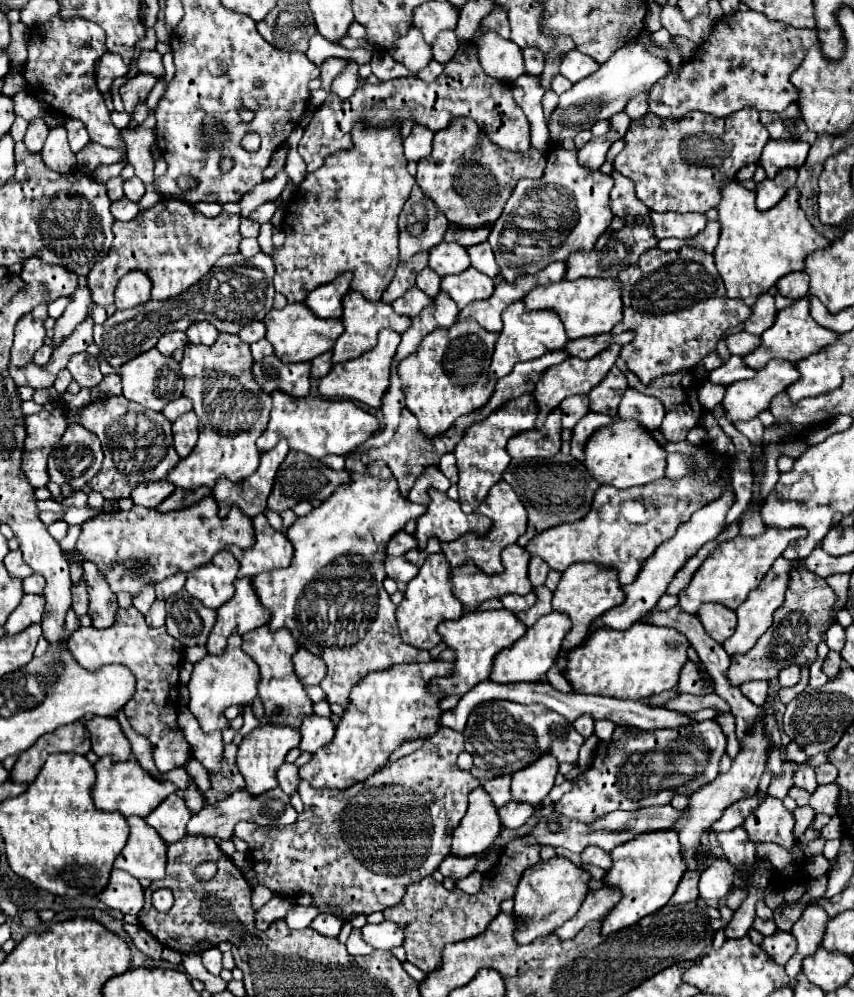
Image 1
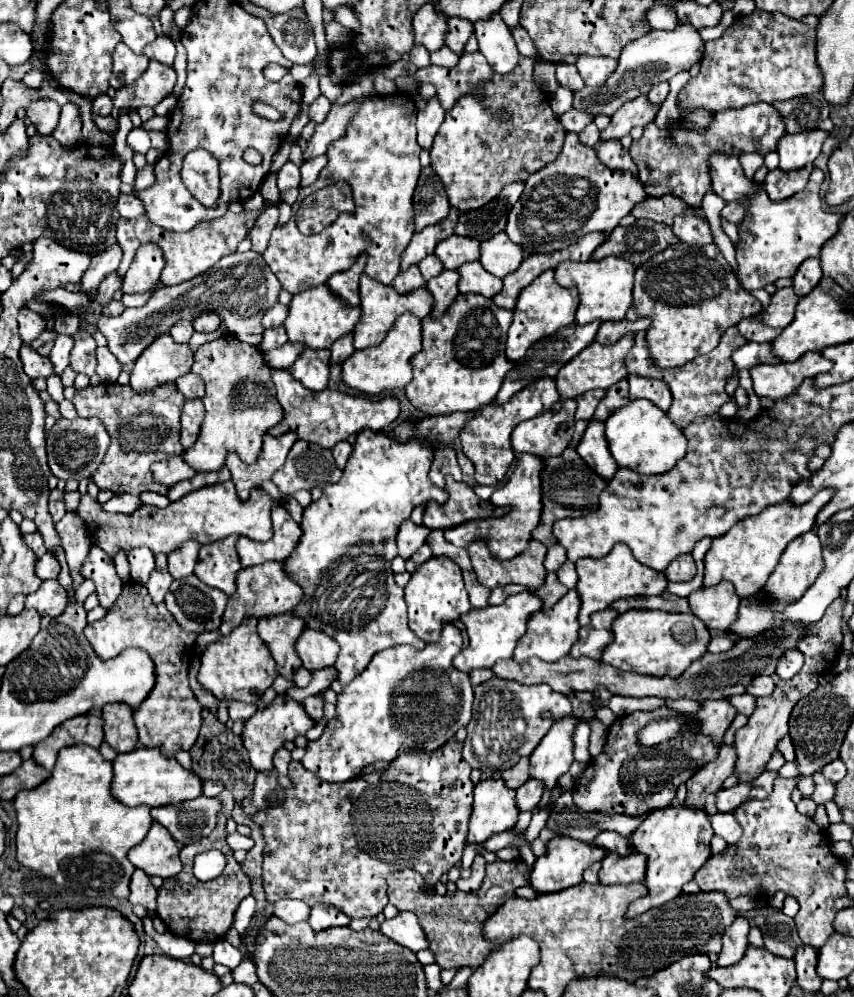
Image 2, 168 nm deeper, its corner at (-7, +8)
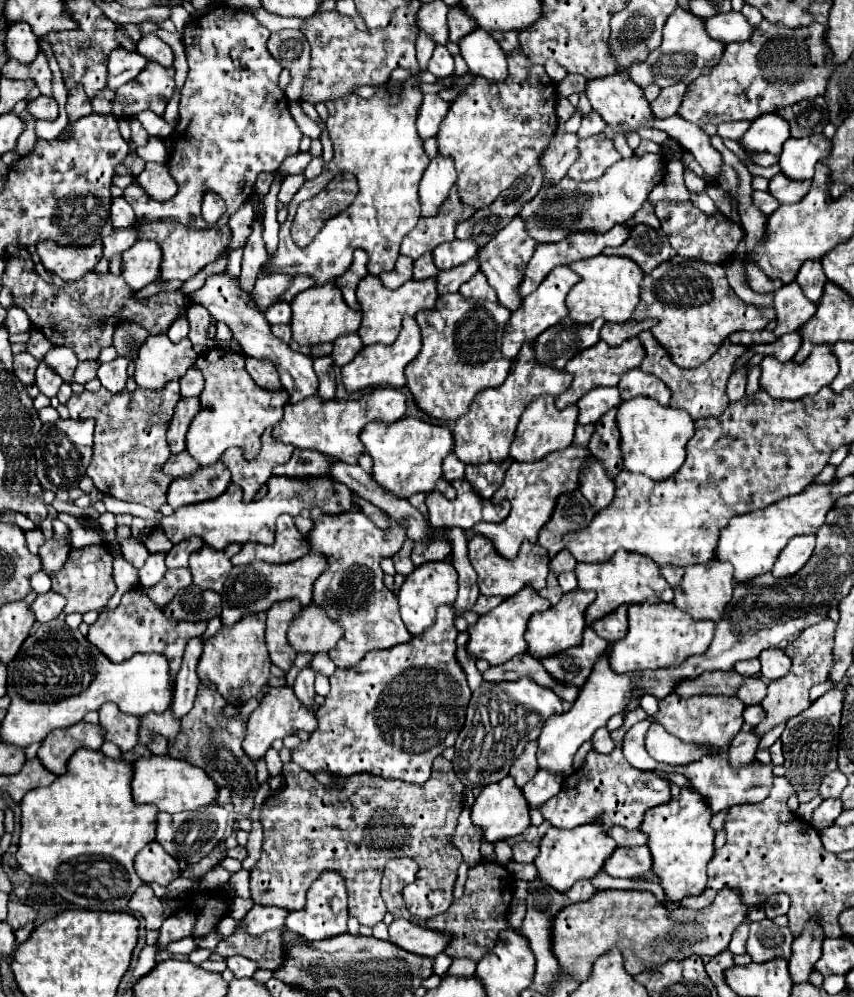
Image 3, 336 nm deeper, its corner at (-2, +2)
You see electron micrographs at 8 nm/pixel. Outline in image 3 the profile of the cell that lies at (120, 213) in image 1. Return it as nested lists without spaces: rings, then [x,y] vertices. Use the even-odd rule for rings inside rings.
[[[115,197],[111,203],[111,221],[115,227],[131,227],[135,225],[135,213],[131,205],[123,197]]]

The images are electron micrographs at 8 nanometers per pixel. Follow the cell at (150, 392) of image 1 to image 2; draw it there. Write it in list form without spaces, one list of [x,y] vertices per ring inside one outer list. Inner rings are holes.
[[[164,333],[136,359],[134,371],[130,373],[130,385],[138,393],[144,393],[166,381],[176,381],[190,371],[192,361],[194,353],[188,343],[174,343],[174,339]]]

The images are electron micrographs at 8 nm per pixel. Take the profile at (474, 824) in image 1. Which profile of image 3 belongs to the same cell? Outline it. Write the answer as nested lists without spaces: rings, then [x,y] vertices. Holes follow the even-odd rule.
[[[505,777],[503,781],[491,783],[481,789],[481,793],[477,795],[471,807],[471,821],[475,821],[475,827],[479,827],[479,831],[483,831],[483,841],[489,841],[489,843],[519,835],[531,825],[527,801],[523,799],[521,789],[515,785],[511,777]]]

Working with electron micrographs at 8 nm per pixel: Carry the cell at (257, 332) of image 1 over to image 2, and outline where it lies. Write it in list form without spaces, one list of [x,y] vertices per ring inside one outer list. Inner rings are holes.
[[[276,303],[274,307],[270,307],[262,319],[262,325],[264,329],[270,329],[270,327],[278,327],[284,323],[284,319],[288,317],[288,305],[282,305],[282,303]]]

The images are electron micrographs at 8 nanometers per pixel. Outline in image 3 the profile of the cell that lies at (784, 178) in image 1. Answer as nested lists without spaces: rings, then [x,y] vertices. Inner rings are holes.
[[[777,173],[769,181],[769,193],[779,201],[779,205],[791,205],[791,203],[799,203],[807,195],[809,185],[811,185],[811,181],[807,181],[807,179],[791,181],[783,173]]]

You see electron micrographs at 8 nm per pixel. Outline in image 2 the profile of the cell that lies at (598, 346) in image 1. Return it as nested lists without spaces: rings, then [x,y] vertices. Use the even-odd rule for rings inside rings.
[[[648,317],[636,319],[636,321],[628,321],[628,319],[622,319],[622,321],[604,321],[600,325],[600,329],[598,329],[596,341],[604,343],[604,345],[612,345],[612,343],[616,343],[618,339],[622,339],[628,333],[638,333],[638,331],[648,329],[650,323],[652,321]]]

